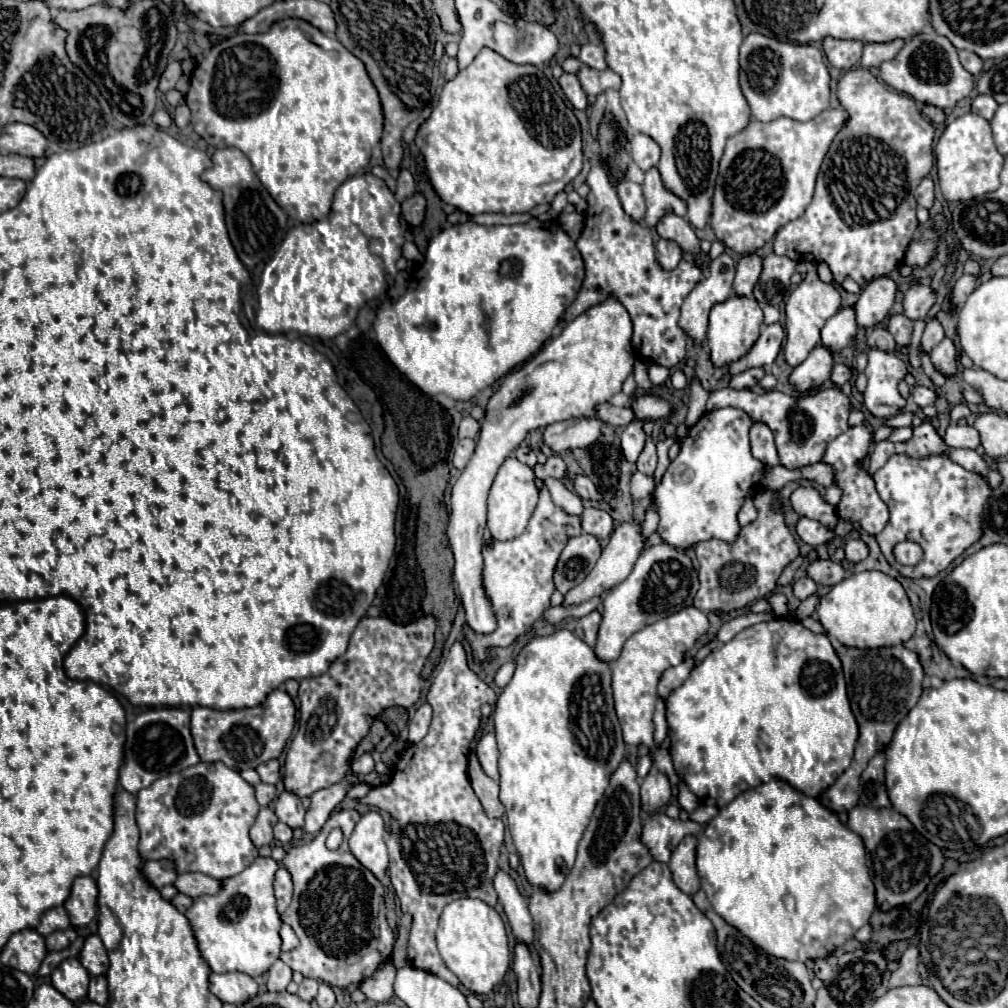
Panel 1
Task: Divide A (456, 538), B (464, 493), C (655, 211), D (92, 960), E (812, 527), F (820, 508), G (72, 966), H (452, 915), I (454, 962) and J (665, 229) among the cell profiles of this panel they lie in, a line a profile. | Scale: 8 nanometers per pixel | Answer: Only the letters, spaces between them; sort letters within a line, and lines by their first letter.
A B
C
D
E
F
G
H I
J

